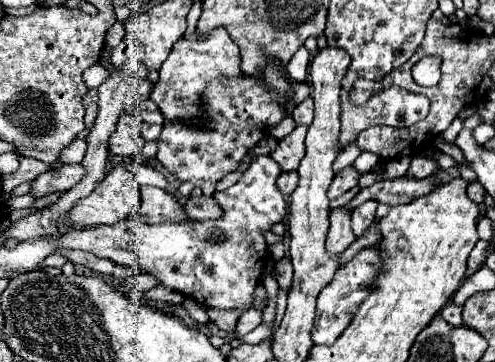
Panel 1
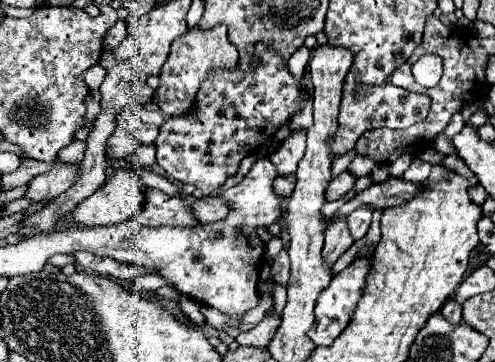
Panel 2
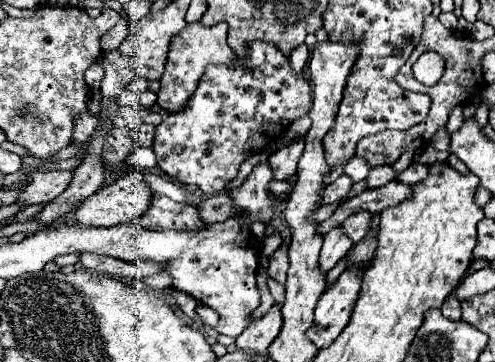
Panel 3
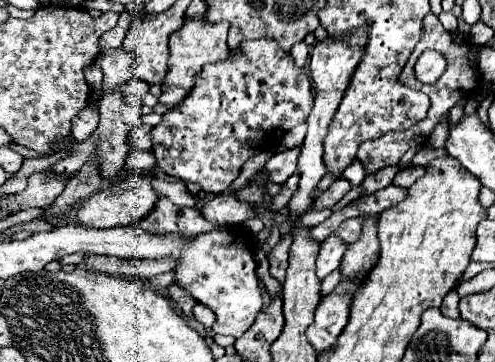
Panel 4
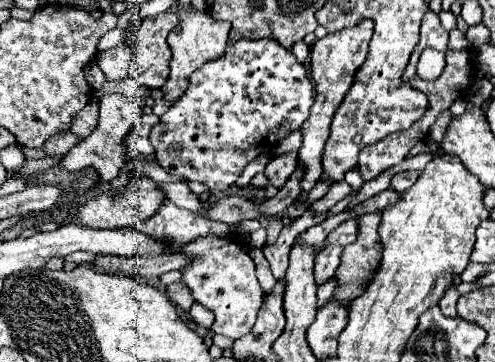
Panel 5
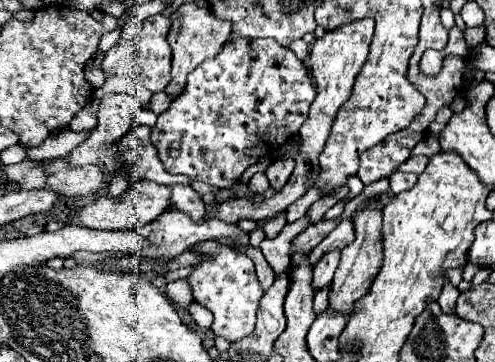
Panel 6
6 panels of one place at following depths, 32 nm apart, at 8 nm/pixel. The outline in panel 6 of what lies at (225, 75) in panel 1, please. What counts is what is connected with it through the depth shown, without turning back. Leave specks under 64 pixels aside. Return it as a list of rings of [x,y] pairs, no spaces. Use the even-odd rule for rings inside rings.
[[[182,4],[176,12],[172,12],[172,18],[174,22],[168,32],[168,44],[172,48],[172,80],[164,90],[170,100],[174,100],[176,96],[180,96],[180,92],[184,92],[186,76],[196,66],[200,66],[206,60],[206,56],[220,54],[224,42],[230,36],[230,24],[226,20],[216,20],[216,16],[212,16],[212,10],[208,6],[198,8],[196,4]]]

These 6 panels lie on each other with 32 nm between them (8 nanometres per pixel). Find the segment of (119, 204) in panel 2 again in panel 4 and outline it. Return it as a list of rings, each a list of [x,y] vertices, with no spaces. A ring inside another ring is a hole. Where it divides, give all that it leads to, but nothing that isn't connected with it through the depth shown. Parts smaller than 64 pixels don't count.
[[[134,172],[134,174],[128,174],[124,180],[120,180],[118,184],[112,184],[92,194],[90,198],[86,198],[76,216],[84,226],[92,226],[92,228],[114,228],[114,226],[138,224],[140,218],[144,218],[154,208],[156,198],[158,194],[152,190],[150,180],[144,174]]]

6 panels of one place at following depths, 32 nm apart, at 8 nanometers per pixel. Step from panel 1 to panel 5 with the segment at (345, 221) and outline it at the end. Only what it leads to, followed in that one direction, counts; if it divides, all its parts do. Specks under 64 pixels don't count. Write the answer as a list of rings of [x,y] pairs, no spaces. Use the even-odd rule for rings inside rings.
[[[328,244],[318,252],[314,272],[316,272],[316,280],[320,280],[320,284],[326,282],[336,272],[342,252],[344,252],[344,246],[338,246],[338,244]]]

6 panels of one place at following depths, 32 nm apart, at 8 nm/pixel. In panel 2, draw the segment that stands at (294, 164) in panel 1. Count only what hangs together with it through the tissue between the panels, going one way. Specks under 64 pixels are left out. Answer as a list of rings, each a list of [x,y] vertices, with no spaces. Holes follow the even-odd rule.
[[[304,128],[294,130],[288,138],[284,138],[278,150],[270,154],[270,160],[274,160],[278,168],[278,176],[294,174],[300,158],[304,156],[304,150],[306,150],[306,130]]]

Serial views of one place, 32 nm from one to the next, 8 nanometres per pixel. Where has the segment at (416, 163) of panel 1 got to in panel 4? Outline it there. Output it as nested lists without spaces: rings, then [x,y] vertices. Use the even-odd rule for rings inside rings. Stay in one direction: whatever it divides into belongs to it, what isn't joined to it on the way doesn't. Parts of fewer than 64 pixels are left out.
[[[408,166],[396,174],[392,184],[398,184],[402,188],[410,188],[422,176],[424,176],[424,166]]]

